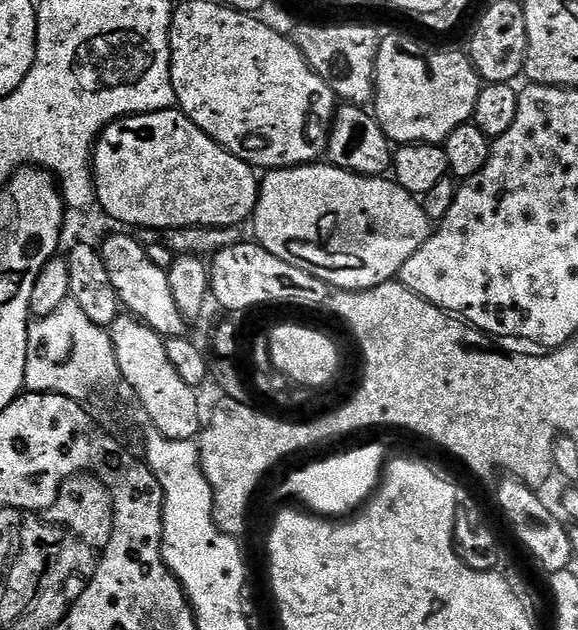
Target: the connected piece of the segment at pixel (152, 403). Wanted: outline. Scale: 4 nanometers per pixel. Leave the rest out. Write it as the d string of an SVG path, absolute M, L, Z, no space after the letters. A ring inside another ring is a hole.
M132 314L118 316L108 333L115 346L121 380L129 383L130 390L137 395L136 403L147 410L149 423L155 425L167 438L196 441L203 427L201 408L197 405L198 393L187 386L187 382L179 378L175 366L171 366L171 358L167 358L166 337L148 328Z

